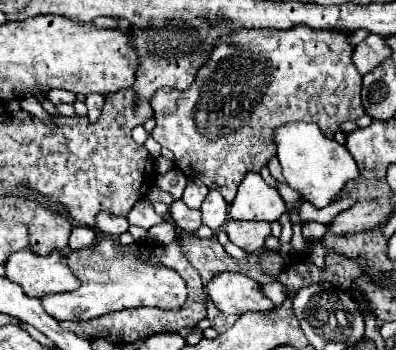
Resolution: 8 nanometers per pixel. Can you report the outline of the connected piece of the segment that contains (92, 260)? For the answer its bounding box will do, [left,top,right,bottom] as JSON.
[42,237,186,321]

